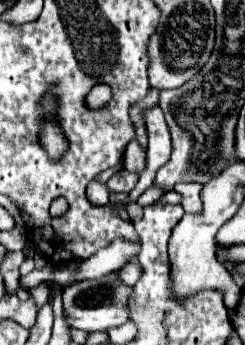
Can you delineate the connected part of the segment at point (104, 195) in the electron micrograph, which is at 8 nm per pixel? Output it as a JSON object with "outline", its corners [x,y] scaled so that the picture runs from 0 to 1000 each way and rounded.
{"outline":[[[367,528],[367,533],[359,533],[359,557],[351,557],[351,568],[359,568],[359,580],[367,580],[376,591],[392,591],[392,597],[424,597],[424,591],[441,591],[441,568],[449,568],[449,557],[441,557],[433,533]]]}

